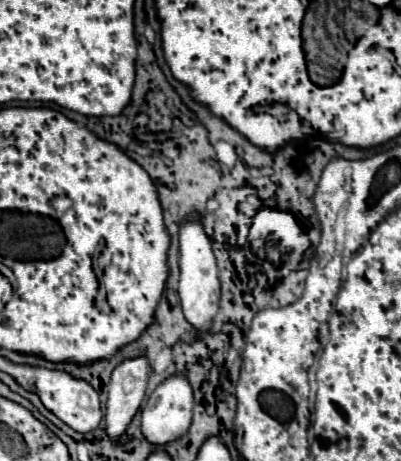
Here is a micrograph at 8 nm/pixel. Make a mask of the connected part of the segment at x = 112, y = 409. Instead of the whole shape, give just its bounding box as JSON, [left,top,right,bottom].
[104,357,148,443]

